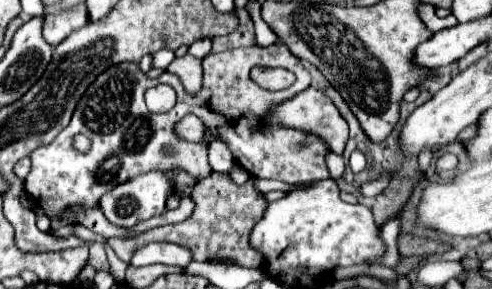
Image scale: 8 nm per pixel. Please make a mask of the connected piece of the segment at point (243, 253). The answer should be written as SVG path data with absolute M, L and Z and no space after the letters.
M213 173L195 185L191 197L195 201L195 211L187 221L151 229L145 235L135 237L135 239L109 239L107 245L125 263L129 263L129 259L137 247L143 247L145 243L153 243L153 241L169 241L169 243L187 247L193 255L193 261L231 257L241 267L261 267L263 265L261 253L249 243L249 231L261 219L261 215L265 213L265 207L269 203L265 199L265 195L253 187L251 179L243 187L239 187L227 175Z

